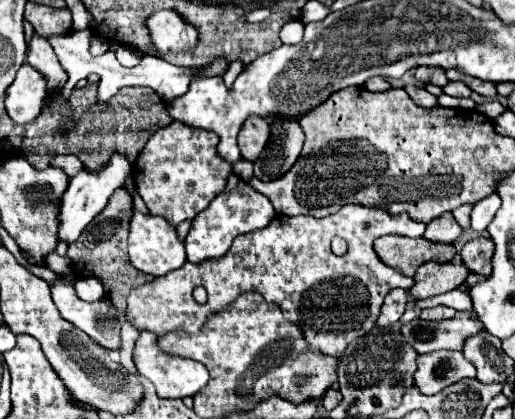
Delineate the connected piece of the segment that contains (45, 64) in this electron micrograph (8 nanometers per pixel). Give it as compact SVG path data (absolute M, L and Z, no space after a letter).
M33 35L33 39L31 39L27 63L47 79L47 91L49 93L59 93L63 83L67 83L67 79L69 79L65 69L59 63L51 43L47 39L37 37L37 35Z

